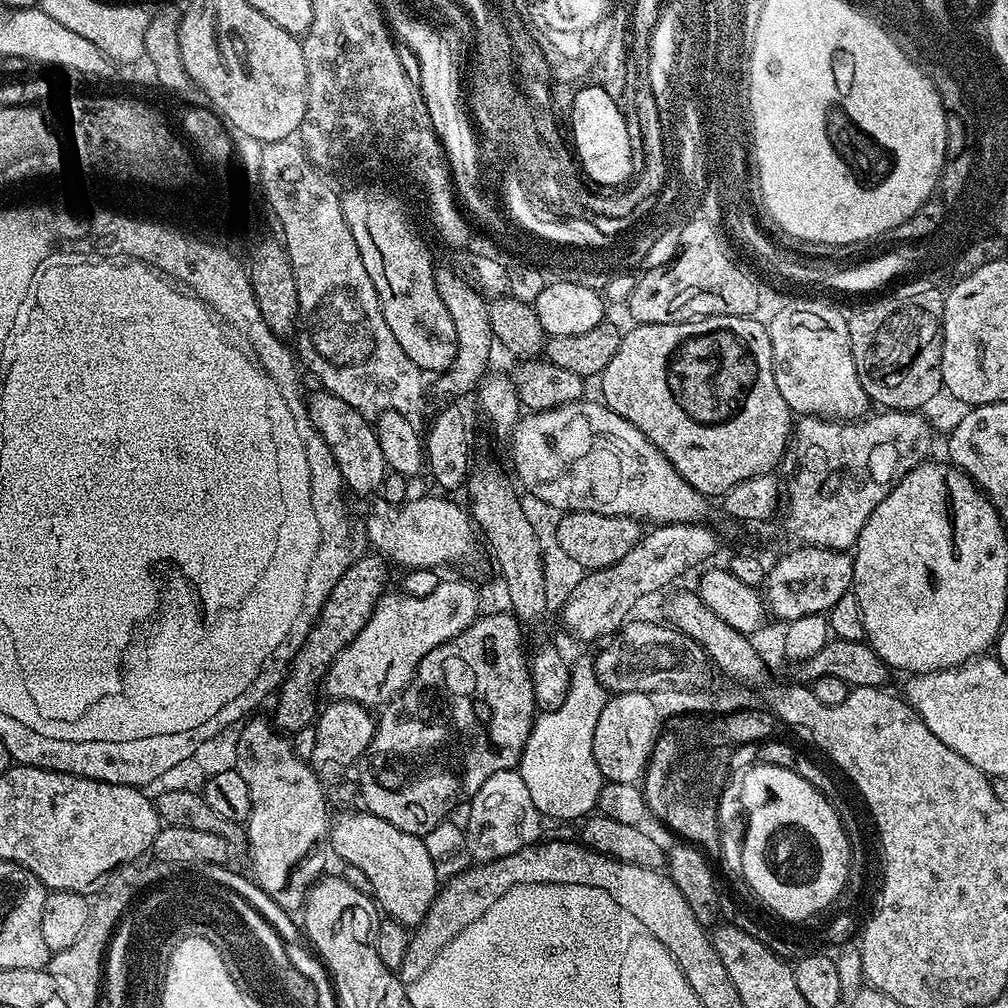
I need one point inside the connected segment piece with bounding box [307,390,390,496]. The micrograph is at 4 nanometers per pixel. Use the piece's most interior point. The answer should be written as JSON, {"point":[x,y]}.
{"point":[351,435]}

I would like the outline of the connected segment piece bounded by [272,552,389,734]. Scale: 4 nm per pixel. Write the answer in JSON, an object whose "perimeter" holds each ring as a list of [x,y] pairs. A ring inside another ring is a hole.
{"perimeter":[[[368,552],[360,556],[355,565],[335,584],[278,690],[280,703],[276,706],[276,716],[272,718],[272,722],[281,733],[293,734],[313,725],[318,715],[315,692],[318,692],[336,656],[358,636],[379,604],[386,590],[387,567],[389,568],[388,562],[382,555]]]}

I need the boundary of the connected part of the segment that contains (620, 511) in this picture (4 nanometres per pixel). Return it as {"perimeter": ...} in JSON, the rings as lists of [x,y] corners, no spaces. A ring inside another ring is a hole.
{"perimeter":[[[591,398],[576,400],[572,404],[563,404],[557,408],[551,408],[545,412],[528,412],[521,415],[517,420],[515,428],[510,433],[510,441],[512,440],[512,464],[516,467],[515,479],[520,479],[519,487],[525,493],[537,495],[542,501],[548,502],[550,506],[554,506],[561,513],[566,512],[593,512],[594,514],[606,514],[607,516],[629,516],[641,522],[647,522],[649,525],[659,526],[661,524],[694,524],[705,519],[704,515],[708,512],[709,501],[698,490],[694,490],[694,486],[690,486],[686,482],[686,478],[682,478],[682,474],[678,474],[678,470],[674,470],[674,466],[665,458],[658,449],[653,446],[646,438],[646,434],[642,434],[642,430],[638,430],[638,426],[634,426],[630,422],[626,422],[626,418],[622,418],[618,414],[614,414],[614,410],[610,410],[607,404],[597,402],[595,404]]]}

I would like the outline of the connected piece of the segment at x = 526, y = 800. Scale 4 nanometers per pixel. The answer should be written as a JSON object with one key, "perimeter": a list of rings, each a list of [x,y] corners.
{"perimeter":[[[517,769],[492,774],[472,796],[467,808],[468,816],[464,821],[467,846],[471,859],[477,863],[491,863],[508,857],[522,848],[531,847],[543,835],[544,818]]]}

